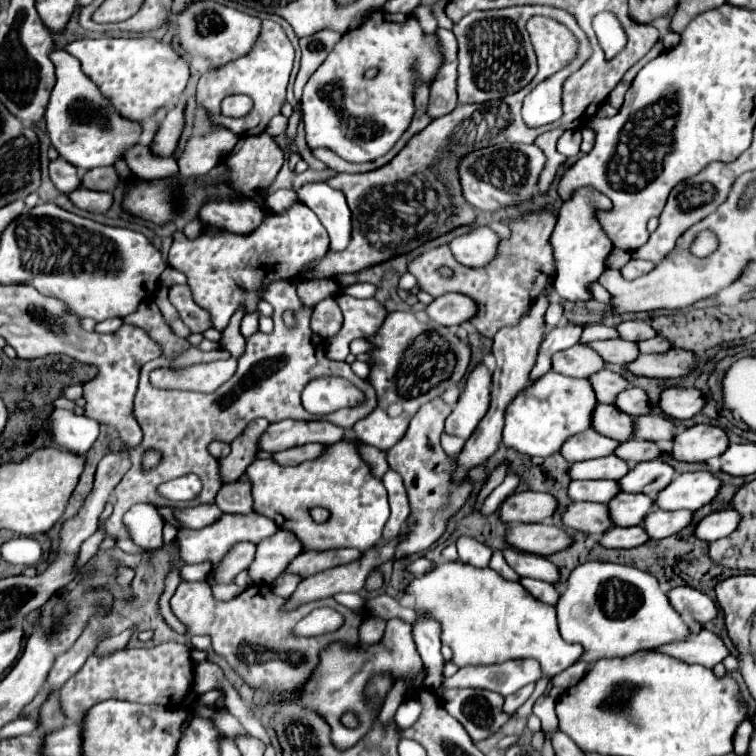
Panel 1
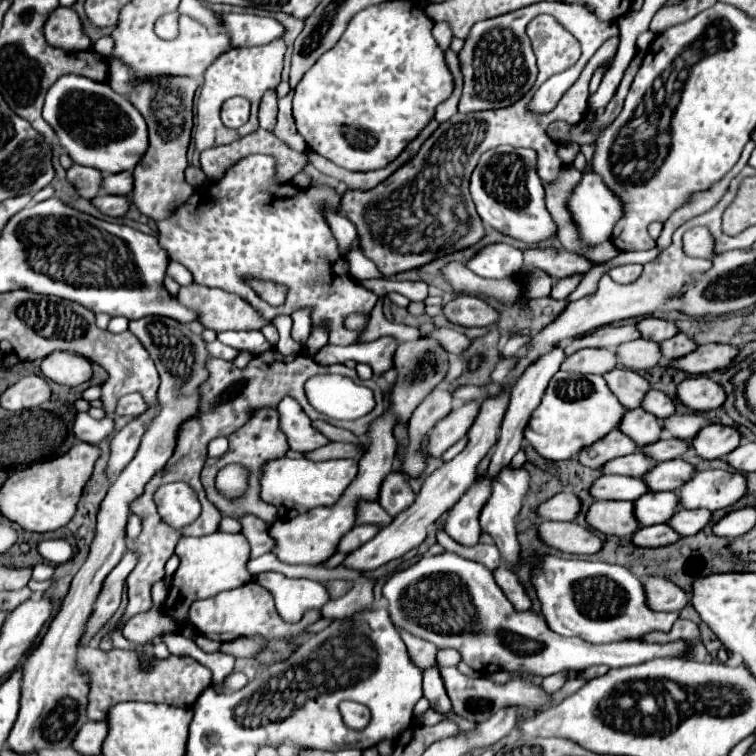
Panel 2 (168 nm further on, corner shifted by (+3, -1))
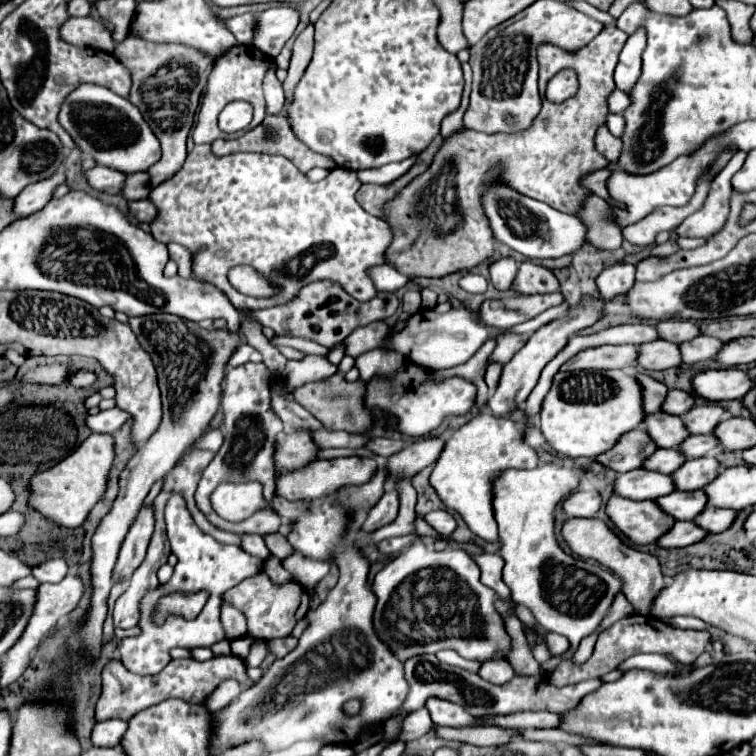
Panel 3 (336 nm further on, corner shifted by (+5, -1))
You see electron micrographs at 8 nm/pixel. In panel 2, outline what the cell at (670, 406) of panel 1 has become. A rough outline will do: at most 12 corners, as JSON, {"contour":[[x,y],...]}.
{"contour":[[707,376],[677,386],[677,398],[693,412],[721,408],[723,388]]}

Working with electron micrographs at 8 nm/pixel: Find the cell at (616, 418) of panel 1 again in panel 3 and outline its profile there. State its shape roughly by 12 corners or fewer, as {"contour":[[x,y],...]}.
{"contour":[[645,416],[659,448],[677,448],[689,436],[681,416]]}

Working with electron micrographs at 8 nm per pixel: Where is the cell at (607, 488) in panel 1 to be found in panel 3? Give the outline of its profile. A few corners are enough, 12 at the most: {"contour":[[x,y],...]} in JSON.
{"contour":[[645,468],[619,474],[615,492],[631,500],[671,494],[671,476]]}

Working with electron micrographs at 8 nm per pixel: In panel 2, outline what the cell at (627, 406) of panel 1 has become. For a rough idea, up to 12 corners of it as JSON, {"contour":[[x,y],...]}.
{"contour":[[649,390],[641,408],[661,420],[675,412],[673,400]]}

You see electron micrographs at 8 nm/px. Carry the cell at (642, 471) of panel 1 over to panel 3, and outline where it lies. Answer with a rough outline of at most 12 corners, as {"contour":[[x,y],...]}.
{"contour":[[715,458],[687,460],[673,474],[679,490],[699,490],[715,480]]}

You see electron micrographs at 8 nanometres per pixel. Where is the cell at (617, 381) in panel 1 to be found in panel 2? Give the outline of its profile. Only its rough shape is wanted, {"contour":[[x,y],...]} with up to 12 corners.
{"contour":[[621,366],[605,382],[629,410],[639,408],[649,382]]}

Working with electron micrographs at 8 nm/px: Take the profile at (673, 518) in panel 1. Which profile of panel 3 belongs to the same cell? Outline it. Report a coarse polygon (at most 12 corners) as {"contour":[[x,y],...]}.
{"contour":[[707,506],[695,524],[709,532],[725,532],[737,510]]}

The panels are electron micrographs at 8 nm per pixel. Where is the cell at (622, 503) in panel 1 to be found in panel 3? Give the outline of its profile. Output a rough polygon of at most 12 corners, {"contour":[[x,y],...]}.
{"contour":[[671,492],[657,504],[677,520],[695,520],[707,494]]}

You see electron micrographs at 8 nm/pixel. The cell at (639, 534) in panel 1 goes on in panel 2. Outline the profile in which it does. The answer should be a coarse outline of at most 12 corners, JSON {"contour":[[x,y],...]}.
{"contour":[[667,524],[645,526],[631,534],[633,544],[657,548],[679,538]]}

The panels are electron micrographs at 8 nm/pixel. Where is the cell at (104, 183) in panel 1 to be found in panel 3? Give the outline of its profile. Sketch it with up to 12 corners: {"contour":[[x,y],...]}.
{"contour":[[147,172],[129,174],[123,186],[127,200],[147,200],[153,190]]}

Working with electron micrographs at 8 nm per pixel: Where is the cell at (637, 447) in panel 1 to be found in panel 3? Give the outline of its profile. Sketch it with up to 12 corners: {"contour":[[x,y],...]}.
{"contour":[[689,436],[679,448],[687,458],[701,458],[717,446],[709,436]]}

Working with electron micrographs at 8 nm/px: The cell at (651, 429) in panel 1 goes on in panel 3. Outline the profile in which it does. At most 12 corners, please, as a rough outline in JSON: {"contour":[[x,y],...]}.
{"contour":[[701,404],[681,418],[691,434],[713,434],[725,408]]}

